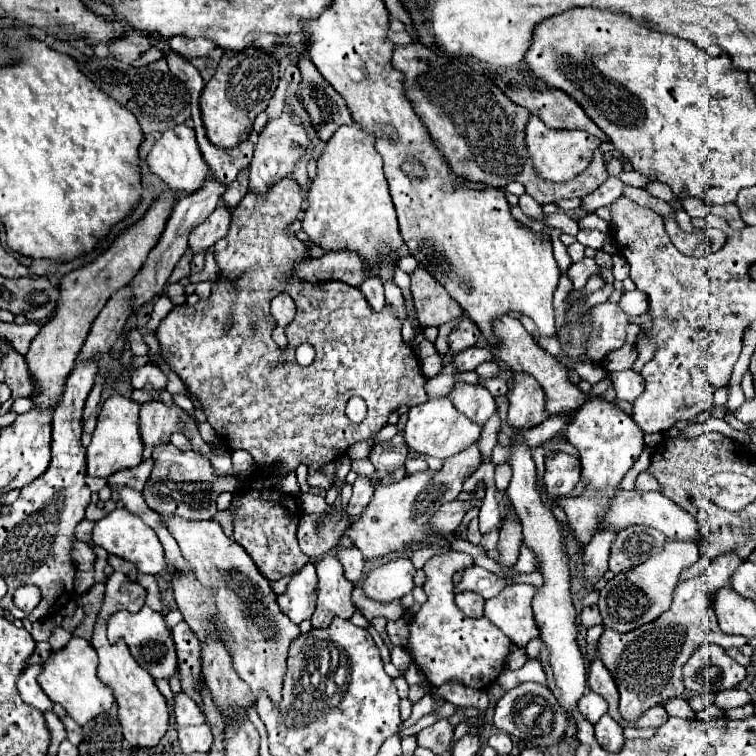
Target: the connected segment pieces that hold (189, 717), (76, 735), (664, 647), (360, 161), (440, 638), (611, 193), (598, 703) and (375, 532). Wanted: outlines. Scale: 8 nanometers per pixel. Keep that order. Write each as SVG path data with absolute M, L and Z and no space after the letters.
M177 693L175 695L175 705L173 705L173 711L175 711L175 721L179 725L199 725L205 721L201 709L195 705L195 701L187 695L187 693Z
M65 717L63 719L63 725L67 729L67 739L73 743L73 745L79 745L83 741L83 733L81 733L81 725L77 725L71 717Z
M733 551L723 553L721 557L713 559L711 565L703 573L695 575L693 579L681 581L675 589L671 609L665 611L655 621L641 625L627 633L619 633L615 629L603 631L603 635L597 643L597 651L619 689L619 695L621 695L619 713L625 721L633 723L649 707L663 705L669 699L681 697L685 693L681 667L687 663L687 659L693 655L693 651L701 643L713 641L713 643L721 645L723 649L743 647L747 643L745 637L729 637L729 635L721 633L721 629L717 625L715 609L713 609L717 591L721 587L731 585L731 577L741 563L743 563L743 559L737 557L737 553L733 553Z
M357 123L353 125L343 125L337 129L337 133L327 141L321 157L317 159L317 177L307 191L307 209L303 217L303 231L309 235L309 239L315 245L321 245L323 251L357 251L361 257L365 257L371 277L379 277L383 281L393 279L393 271L397 267L397 257L405 255L405 241L399 233L397 217L395 217L395 207L389 195L389 185L383 173L383 159L377 153L375 147L375 137L367 133L363 127Z
M449 551L445 555L431 557L423 567L427 575L427 583L423 585L423 591L427 593L427 603L421 605L409 625L407 649L431 685L459 681L467 687L487 689L505 669L507 657L515 647L515 643L489 619L471 619L457 609L453 601L451 577L453 573L467 569L469 565L475 565L475 559L469 553Z
M609 177L597 191L593 191L591 195L583 197L583 209L587 213L593 213L595 209L599 207L605 207L605 205L611 205L613 201L617 201L623 191L625 191L625 183L619 179L619 177Z
M589 691L589 693L585 693L585 695L579 699L579 711L583 713L583 717L585 717L587 721L595 723L601 715L607 713L607 701L605 701L601 695Z
M473 443L467 449L459 451L457 455L443 459L443 467L439 471L427 469L427 471L413 473L397 483L379 485L375 489L375 495L373 495L369 507L365 509L365 513L361 513L361 519L351 525L347 535L351 537L353 545L357 545L361 549L365 559L403 551L409 543L417 543L417 541L431 537L429 529L425 529L425 525L429 521L429 513L435 513L441 505L455 501L463 489L465 479L473 471L477 471L479 465L481 465L479 443Z

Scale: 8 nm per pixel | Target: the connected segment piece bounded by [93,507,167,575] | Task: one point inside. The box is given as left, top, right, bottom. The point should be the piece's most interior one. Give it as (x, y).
(119, 533)

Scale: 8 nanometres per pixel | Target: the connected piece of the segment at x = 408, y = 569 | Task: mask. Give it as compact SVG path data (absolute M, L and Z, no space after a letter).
M389 557L389 561L377 565L367 573L367 577L363 579L363 593L365 597L379 603L397 601L403 595L411 593L415 571L417 569L409 557Z

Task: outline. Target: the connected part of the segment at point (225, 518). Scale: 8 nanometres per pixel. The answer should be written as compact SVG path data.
M223 509L223 511L215 513L213 519L223 527L223 533L227 537L233 537L233 521L235 521L235 517L233 517L233 511L231 509Z

